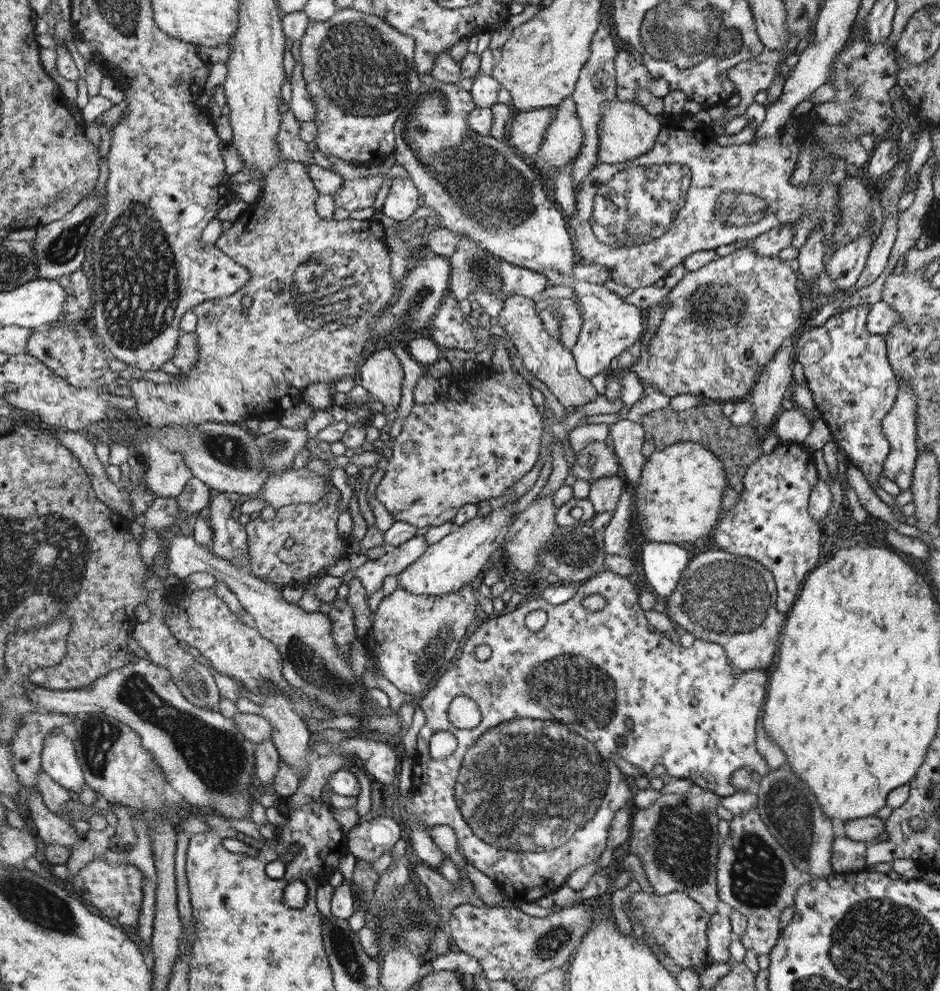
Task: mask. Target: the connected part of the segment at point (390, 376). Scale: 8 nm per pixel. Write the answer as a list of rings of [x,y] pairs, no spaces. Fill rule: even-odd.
[[[378,349],[366,357],[357,382],[393,415],[400,405],[404,372],[392,349]]]

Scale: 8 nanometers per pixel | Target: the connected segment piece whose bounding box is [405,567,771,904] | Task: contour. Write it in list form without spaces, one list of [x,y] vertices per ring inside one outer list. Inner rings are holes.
[[[602,567],[586,583],[576,586],[574,596],[562,604],[553,605],[546,599],[538,597],[522,602],[514,609],[506,610],[502,614],[490,616],[477,627],[466,641],[466,647],[460,649],[461,654],[455,656],[454,664],[450,664],[450,668],[442,673],[441,678],[435,680],[432,688],[421,694],[417,706],[424,710],[426,723],[418,733],[416,754],[413,757],[412,789],[408,798],[405,799],[407,816],[414,816],[423,824],[410,826],[408,831],[412,850],[418,855],[421,862],[437,869],[444,858],[448,856],[432,842],[430,831],[426,831],[425,828],[440,825],[451,826],[457,836],[461,858],[465,858],[466,862],[473,864],[481,873],[492,879],[496,887],[512,902],[516,904],[532,903],[543,896],[553,894],[567,882],[568,877],[574,871],[578,871],[578,869],[586,867],[586,864],[601,858],[602,852],[606,848],[606,840],[608,840],[608,828],[610,828],[610,822],[612,822],[616,810],[624,808],[632,818],[634,806],[632,806],[632,800],[628,798],[628,796],[632,796],[632,792],[630,792],[630,786],[626,784],[626,777],[612,762],[612,758],[610,758],[612,754],[618,754],[622,760],[641,768],[648,776],[653,775],[654,766],[662,764],[668,770],[667,779],[688,778],[694,782],[695,786],[723,797],[732,796],[738,791],[729,779],[736,770],[746,767],[760,775],[766,775],[771,770],[767,760],[759,753],[759,748],[756,746],[756,722],[758,722],[758,716],[760,716],[760,710],[762,710],[762,704],[766,698],[766,682],[768,682],[768,676],[764,674],[764,670],[752,669],[735,673],[733,666],[729,663],[727,652],[720,644],[701,640],[697,636],[693,645],[685,649],[681,644],[676,646],[668,636],[660,634],[658,630],[650,630],[644,609],[639,603],[639,591],[638,587],[636,588],[628,578]],[[592,593],[601,594],[607,600],[606,606],[602,610],[590,612],[583,607],[583,598]],[[534,610],[545,610],[548,616],[546,624],[538,631],[529,630],[524,621],[524,618]],[[484,644],[491,648],[492,655],[487,661],[480,661],[475,657],[475,652],[476,648],[482,647]],[[460,695],[471,698],[479,706],[481,721],[473,729],[458,728],[449,721],[447,712],[450,703],[454,697]],[[626,718],[632,720],[630,728],[627,728],[624,723]],[[442,730],[455,734],[458,747],[450,756],[435,760],[430,757],[429,742],[436,732],[442,732]],[[620,737],[626,738],[626,745],[618,745]],[[600,754],[610,762],[610,772],[606,768],[608,766],[606,760]]]

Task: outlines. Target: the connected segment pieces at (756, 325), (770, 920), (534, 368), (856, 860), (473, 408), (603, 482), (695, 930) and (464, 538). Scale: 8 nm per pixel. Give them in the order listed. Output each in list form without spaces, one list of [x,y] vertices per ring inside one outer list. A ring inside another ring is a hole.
[[[742,247],[698,270],[686,272],[662,299],[665,313],[657,333],[649,344],[635,347],[637,358],[630,370],[642,384],[648,383],[670,397],[701,395],[721,403],[743,400],[750,395],[765,366],[776,358],[782,342],[794,336],[802,324],[798,272],[780,257],[762,256],[752,247]]]
[[[756,809],[751,810],[746,814],[741,814],[740,816],[734,816],[732,821],[729,822],[729,827],[730,833],[722,843],[720,859],[718,859],[718,896],[724,901],[724,903],[730,905],[734,911],[737,911],[746,918],[746,932],[739,937],[746,949],[754,950],[758,955],[768,954],[771,950],[773,950],[775,944],[778,942],[778,936],[780,936],[780,928],[778,928],[778,924],[780,924],[780,914],[782,914],[782,910],[786,910],[788,906],[792,906],[792,904],[794,904],[795,896],[799,892],[799,889],[804,884],[810,883],[813,878],[810,874],[808,874],[808,872],[802,872],[802,870],[798,870],[798,868],[794,866],[793,860],[790,860],[789,852],[786,852],[786,849],[782,848],[782,846],[776,842],[777,837],[770,832],[770,828],[765,821],[761,819],[761,815],[756,811]]]
[[[508,295],[504,299],[503,309],[499,312],[498,317],[498,324],[511,338],[520,359],[524,361],[524,367],[536,379],[546,384],[546,387],[554,394],[567,412],[570,409],[576,411],[579,406],[591,403],[599,396],[596,388],[577,369],[573,352],[567,349],[559,339],[552,338],[544,330],[542,320],[536,314],[534,302],[531,298],[522,295]]]
[[[836,837],[832,842],[831,870],[834,873],[865,871],[867,846],[848,837]]]
[[[492,368],[492,376],[490,378],[476,378],[476,382],[482,383],[482,394],[474,394],[474,384],[470,382],[470,389],[468,389],[468,396],[464,398],[464,402],[460,400],[452,400],[452,398],[444,398],[444,402],[438,400],[432,404],[414,405],[410,414],[406,417],[406,421],[402,426],[400,435],[393,439],[392,455],[386,466],[386,474],[384,478],[381,478],[381,483],[377,488],[377,498],[388,512],[395,518],[396,521],[406,521],[415,526],[416,528],[422,528],[428,526],[440,526],[444,522],[449,522],[452,516],[456,516],[456,512],[460,510],[460,506],[464,504],[475,504],[496,498],[506,494],[509,488],[512,488],[522,476],[526,476],[532,468],[534,468],[534,462],[538,460],[538,448],[540,448],[540,436],[542,436],[542,417],[538,414],[538,408],[534,406],[534,402],[530,400],[530,386],[528,382],[518,374],[516,370],[512,368],[510,370],[497,371],[496,368]]]
[[[607,476],[591,482],[587,499],[592,502],[595,514],[616,510],[624,492],[624,482],[617,476]]]
[[[639,891],[625,903],[632,907],[631,912],[635,919],[640,921],[640,931],[650,938],[656,939],[656,944],[667,951],[668,956],[682,967],[699,971],[709,964],[707,955],[707,935],[710,924],[710,914],[702,910],[698,902],[694,902],[682,892],[668,895],[652,895]]]
[[[514,501],[504,508],[490,512],[487,516],[476,515],[472,520],[455,527],[439,542],[429,545],[420,558],[398,574],[398,587],[423,595],[445,595],[460,590],[477,578],[482,566],[488,562],[493,552],[502,550],[503,540],[509,534],[511,524],[518,515],[518,502]]]

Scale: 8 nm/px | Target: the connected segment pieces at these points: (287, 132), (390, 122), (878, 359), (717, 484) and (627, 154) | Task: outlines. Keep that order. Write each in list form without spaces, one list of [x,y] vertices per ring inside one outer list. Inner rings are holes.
[[[288,108],[283,116],[281,123],[281,132],[277,139],[279,144],[279,153],[283,160],[298,162],[308,165],[314,165],[312,151],[308,149],[308,143],[300,139],[300,126],[302,122],[295,118],[295,114]]]
[[[338,8],[326,22],[309,20],[305,35],[297,48],[297,57],[303,66],[303,77],[308,92],[316,105],[318,136],[314,141],[320,150],[341,160],[358,163],[389,165],[388,159],[396,151],[397,136],[394,126],[403,114],[410,96],[417,94],[423,85],[415,63],[413,36],[402,34],[374,14],[352,8]]]
[[[858,304],[846,312],[834,313],[818,327],[808,327],[797,339],[797,362],[804,368],[804,378],[812,391],[815,409],[821,414],[832,434],[834,443],[855,467],[860,469],[869,484],[879,486],[878,478],[884,476],[883,466],[890,446],[882,435],[883,418],[890,413],[899,390],[899,380],[888,362],[885,335],[868,332],[867,316],[871,304]]]
[[[697,440],[680,442],[656,451],[652,456],[646,456],[639,484],[632,486],[634,489],[632,523],[636,523],[638,530],[647,541],[654,543],[690,545],[702,536],[711,535],[719,523],[718,508],[722,514],[722,496],[724,496],[724,488],[728,486],[724,470],[724,462]]]
[[[618,98],[607,100],[603,104],[603,118],[599,124],[601,142],[599,142],[598,162],[602,164],[624,163],[646,154],[648,150],[652,150],[656,136],[666,120],[664,114],[652,115],[638,103],[626,102]]]

